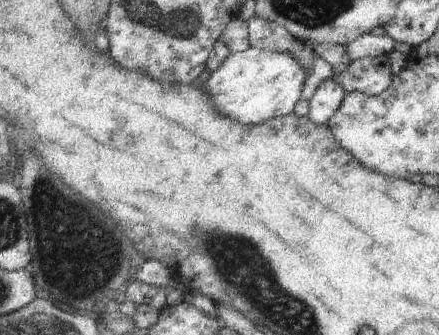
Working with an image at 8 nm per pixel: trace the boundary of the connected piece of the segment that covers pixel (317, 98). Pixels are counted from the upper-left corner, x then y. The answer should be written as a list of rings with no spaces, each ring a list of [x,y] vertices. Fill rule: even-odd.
[[[334,76],[324,79],[309,100],[310,112],[308,115],[319,125],[326,125],[331,120],[347,95],[345,88],[332,78]]]

